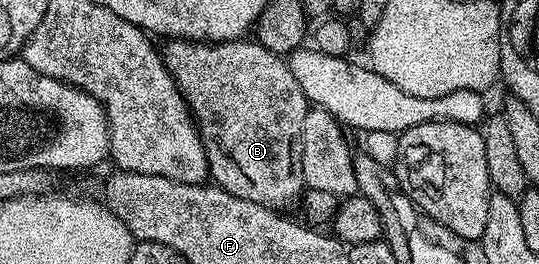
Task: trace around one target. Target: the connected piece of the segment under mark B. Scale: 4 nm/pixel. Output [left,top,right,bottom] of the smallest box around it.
[162,38,310,210]

